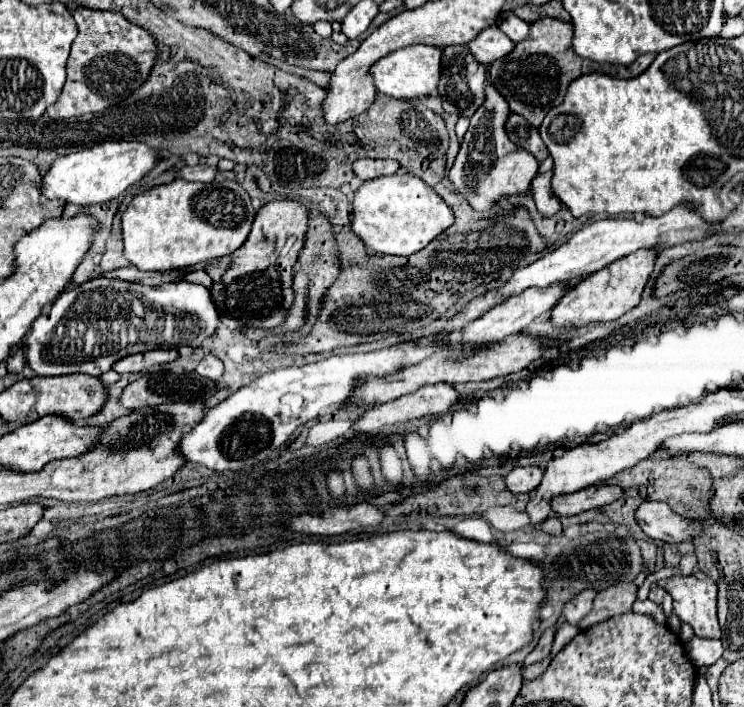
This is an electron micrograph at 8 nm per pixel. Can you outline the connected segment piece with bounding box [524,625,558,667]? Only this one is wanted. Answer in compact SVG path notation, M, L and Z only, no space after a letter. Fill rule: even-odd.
M558 625L550 627L550 629L546 629L546 631L542 633L542 637L540 637L538 645L532 649L532 653L530 653L530 655L526 657L526 661L524 661L524 665L526 665L526 667L528 667L528 665L532 665L534 661L540 661L540 659L544 659L544 657L550 653L550 649L552 649L552 643L554 643L556 629L558 629Z

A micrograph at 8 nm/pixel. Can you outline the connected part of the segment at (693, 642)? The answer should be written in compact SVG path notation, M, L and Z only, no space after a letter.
M692 637L686 647L686 657L696 665L712 665L722 657L722 643L718 639L702 639L702 637Z

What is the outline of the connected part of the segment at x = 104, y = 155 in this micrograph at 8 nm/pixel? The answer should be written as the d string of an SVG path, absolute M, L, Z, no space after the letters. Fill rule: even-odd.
M104 141L100 145L56 157L50 169L42 175L40 191L48 199L62 199L80 207L94 203L108 203L116 199L126 187L140 181L158 161L158 153L146 143L138 141Z

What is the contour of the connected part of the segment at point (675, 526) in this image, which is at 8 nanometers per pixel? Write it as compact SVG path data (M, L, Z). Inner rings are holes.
M644 501L636 509L636 523L642 531L664 543L682 543L700 533L700 523L692 523L676 515L664 501Z

